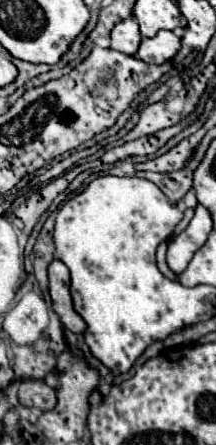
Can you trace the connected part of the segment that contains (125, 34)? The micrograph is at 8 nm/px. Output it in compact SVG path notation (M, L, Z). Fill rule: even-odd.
M126 18L126 20L118 22L112 30L112 48L122 54L134 56L138 52L140 40L142 40L142 34L140 34L134 18Z

